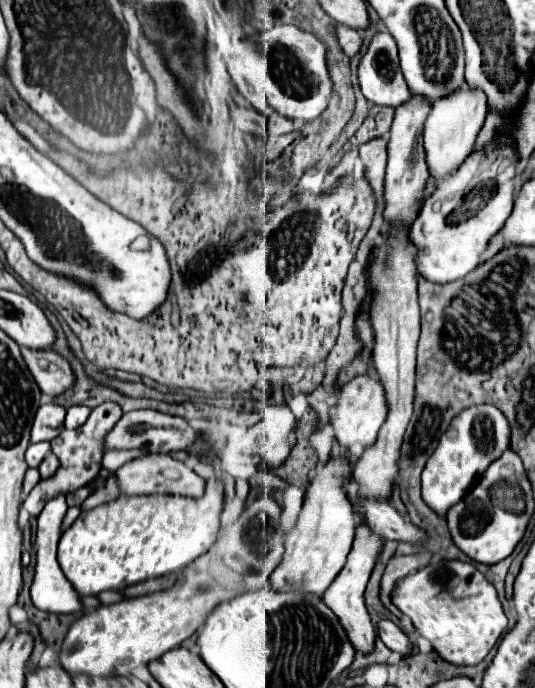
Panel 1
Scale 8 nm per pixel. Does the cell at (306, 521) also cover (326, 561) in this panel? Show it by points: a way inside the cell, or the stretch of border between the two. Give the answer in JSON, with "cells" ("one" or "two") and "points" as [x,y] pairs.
{"cells":"one","points":[[318,543],[331,556]]}

